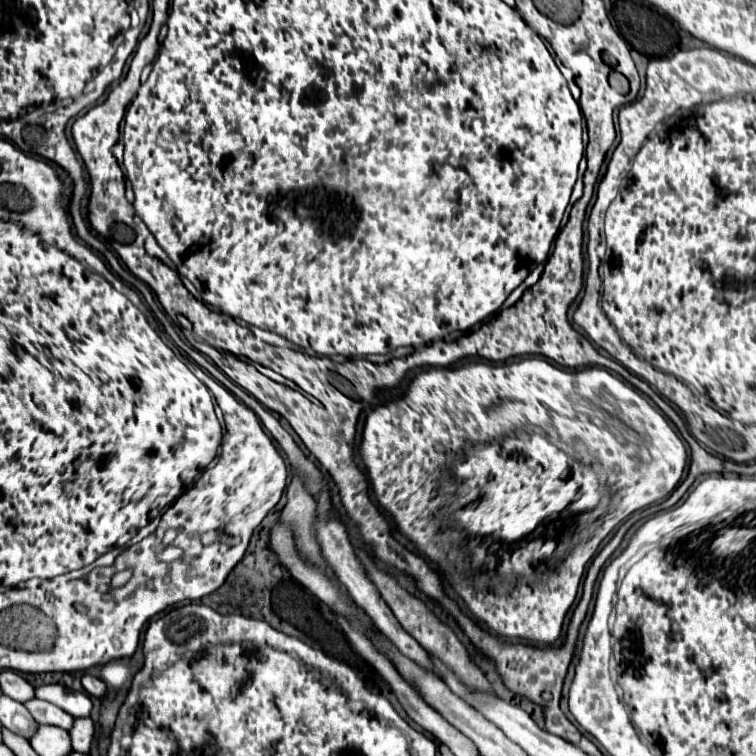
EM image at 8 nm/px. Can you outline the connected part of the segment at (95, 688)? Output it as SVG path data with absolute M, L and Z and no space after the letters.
M83 675L83 679L81 679L81 683L83 683L83 687L85 687L85 691L89 693L89 695L95 695L95 697L103 697L103 693L105 693L105 683L101 681L101 679L97 679L97 677L93 677L93 675Z

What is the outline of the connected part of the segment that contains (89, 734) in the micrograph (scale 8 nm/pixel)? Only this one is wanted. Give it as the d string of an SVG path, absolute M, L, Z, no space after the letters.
M75 717L73 727L69 729L69 737L71 737L71 745L75 751L79 753L87 753L91 739L93 739L93 721L89 717Z

